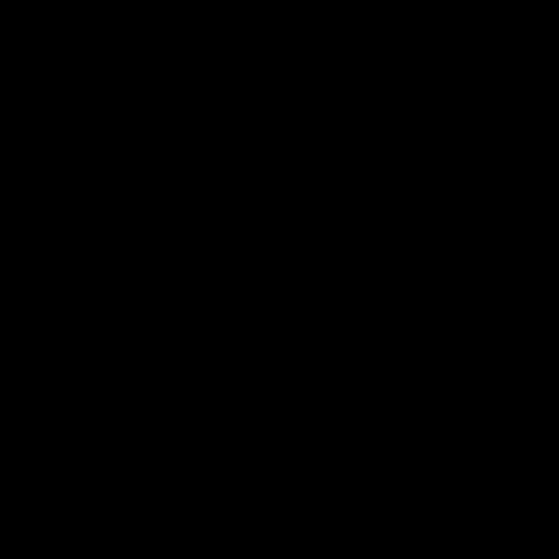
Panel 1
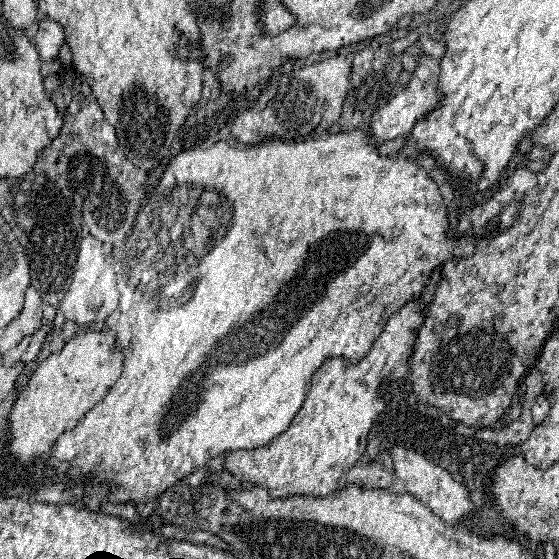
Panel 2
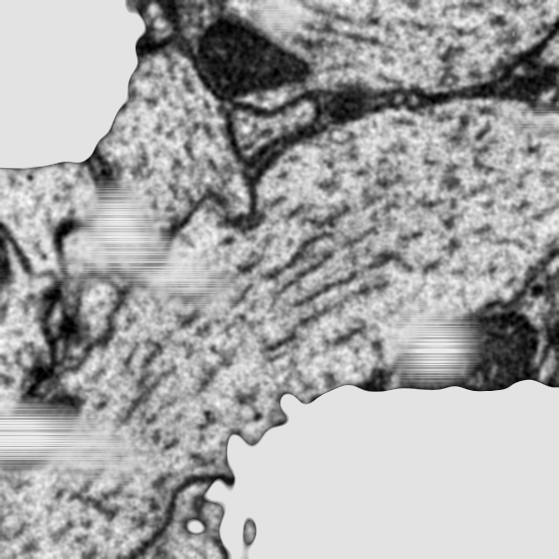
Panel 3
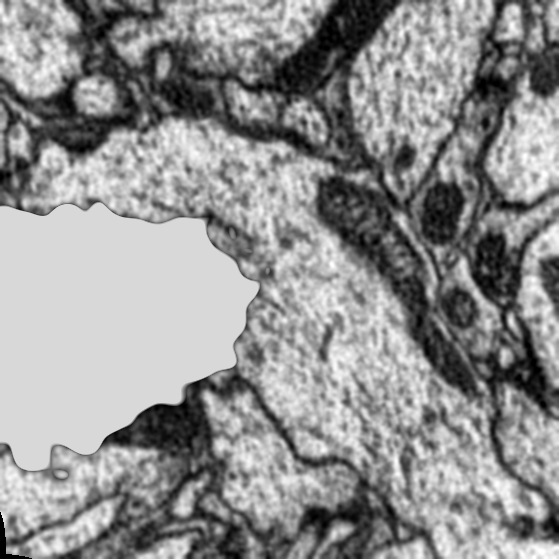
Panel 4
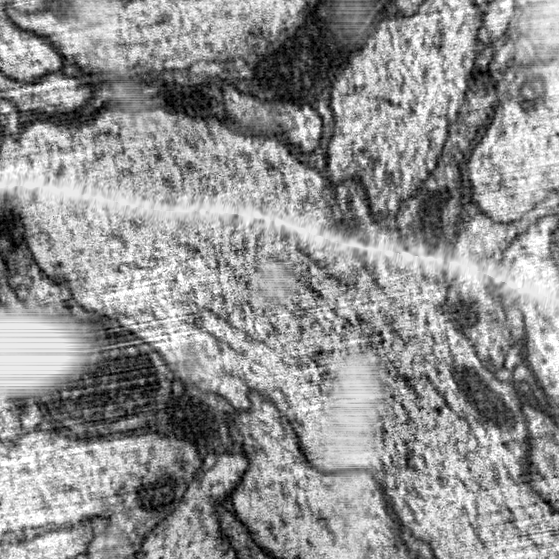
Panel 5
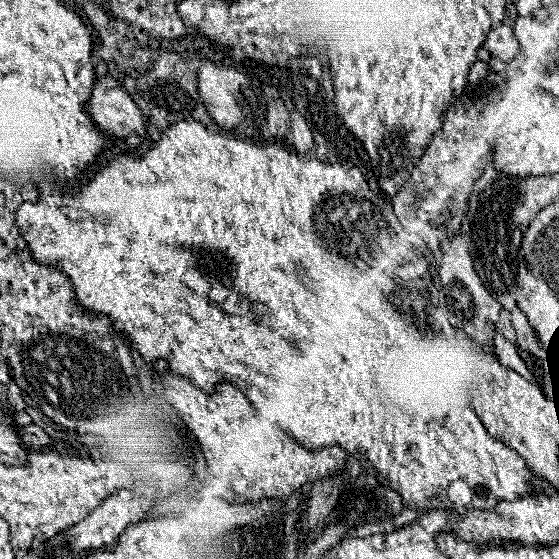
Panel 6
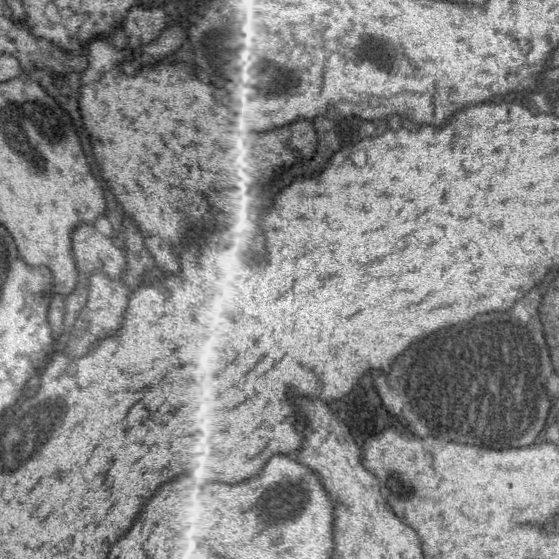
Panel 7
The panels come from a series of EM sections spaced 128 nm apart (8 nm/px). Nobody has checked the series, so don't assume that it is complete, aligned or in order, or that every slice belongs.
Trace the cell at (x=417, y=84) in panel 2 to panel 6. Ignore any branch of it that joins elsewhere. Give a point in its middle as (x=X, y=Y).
(x=115, y=111)

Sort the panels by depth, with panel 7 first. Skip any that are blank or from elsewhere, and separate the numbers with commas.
7, 3, 5, 4, 6, 2

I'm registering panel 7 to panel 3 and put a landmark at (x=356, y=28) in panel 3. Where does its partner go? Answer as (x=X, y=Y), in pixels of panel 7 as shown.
(x=363, y=39)

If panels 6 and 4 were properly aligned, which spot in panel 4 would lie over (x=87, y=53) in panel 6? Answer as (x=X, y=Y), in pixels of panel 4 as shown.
(x=97, y=42)

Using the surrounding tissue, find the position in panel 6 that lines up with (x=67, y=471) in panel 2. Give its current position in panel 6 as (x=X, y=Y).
(x=494, y=463)

